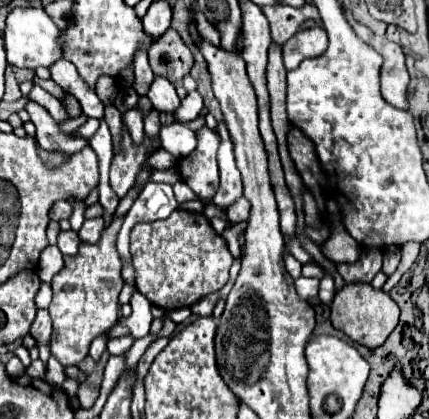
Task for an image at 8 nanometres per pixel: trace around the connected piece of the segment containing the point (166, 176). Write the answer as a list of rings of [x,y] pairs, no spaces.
[[[172,167],[172,169],[166,169],[166,171],[154,171],[150,181],[158,181],[158,183],[170,183],[170,185],[174,185],[176,181],[180,181],[178,167]]]

